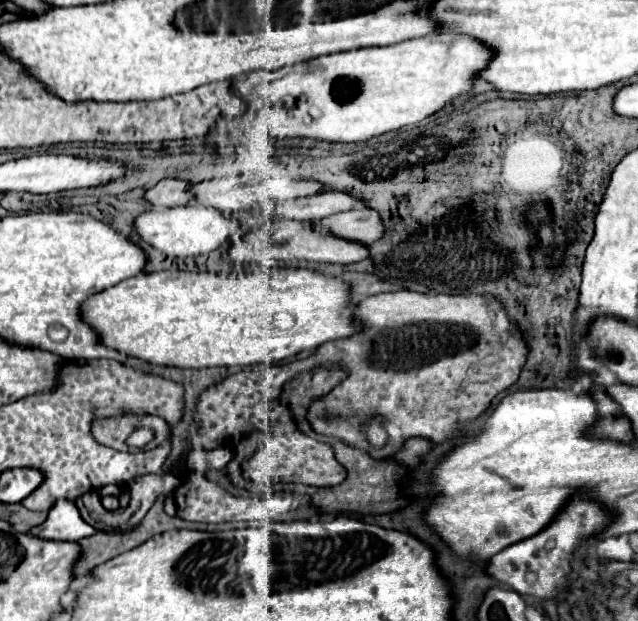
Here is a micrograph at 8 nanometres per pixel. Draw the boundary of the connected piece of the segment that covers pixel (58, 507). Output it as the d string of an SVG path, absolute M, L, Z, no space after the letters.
M56 500L48 510L48 518L44 524L34 526L28 534L46 538L46 540L70 540L76 542L84 536L96 534L96 528L86 524L76 508L76 504L68 500Z

